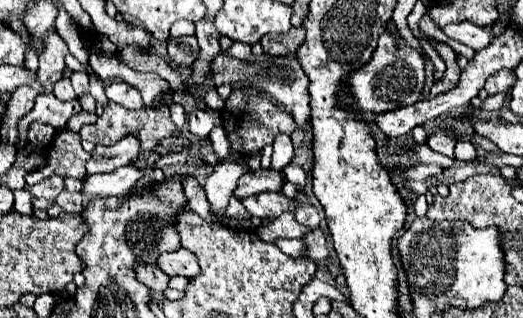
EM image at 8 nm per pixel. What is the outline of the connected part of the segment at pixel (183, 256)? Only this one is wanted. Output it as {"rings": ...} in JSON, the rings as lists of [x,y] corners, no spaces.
{"rings":[[[180,247],[178,251],[172,253],[162,253],[158,257],[158,267],[168,273],[170,277],[174,275],[184,275],[184,277],[196,277],[200,267],[198,267],[198,259],[192,251],[186,251],[184,247]]]}

